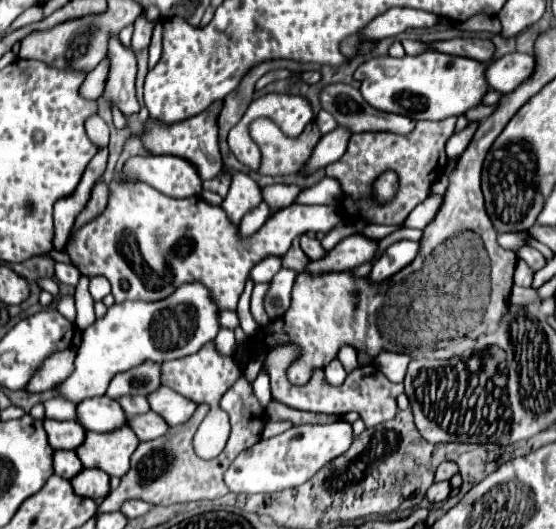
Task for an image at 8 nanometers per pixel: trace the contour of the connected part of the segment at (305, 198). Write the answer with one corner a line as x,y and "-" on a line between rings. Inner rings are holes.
324,177
318,185
304,189
298,197
296,203
300,205
340,205
342,193
338,187
338,181

